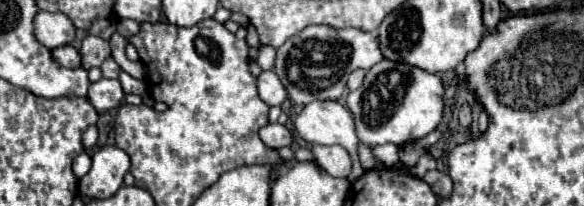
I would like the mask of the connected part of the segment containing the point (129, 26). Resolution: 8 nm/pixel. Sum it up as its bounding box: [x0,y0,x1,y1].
[117,19,139,39]

